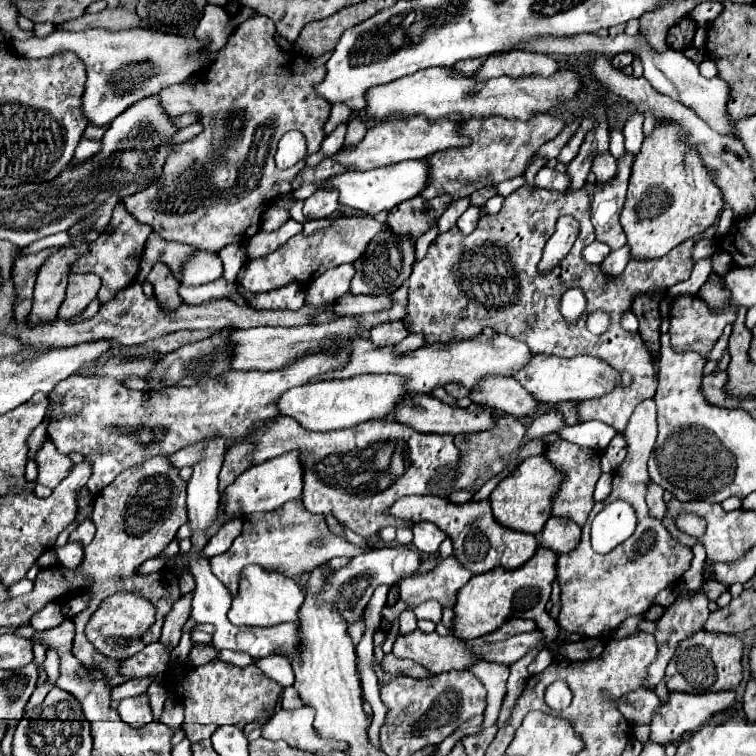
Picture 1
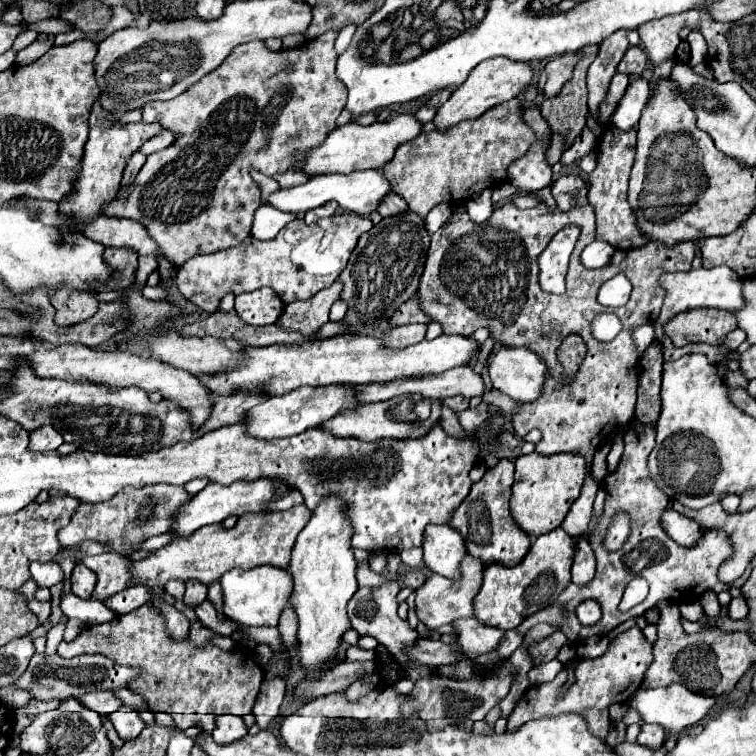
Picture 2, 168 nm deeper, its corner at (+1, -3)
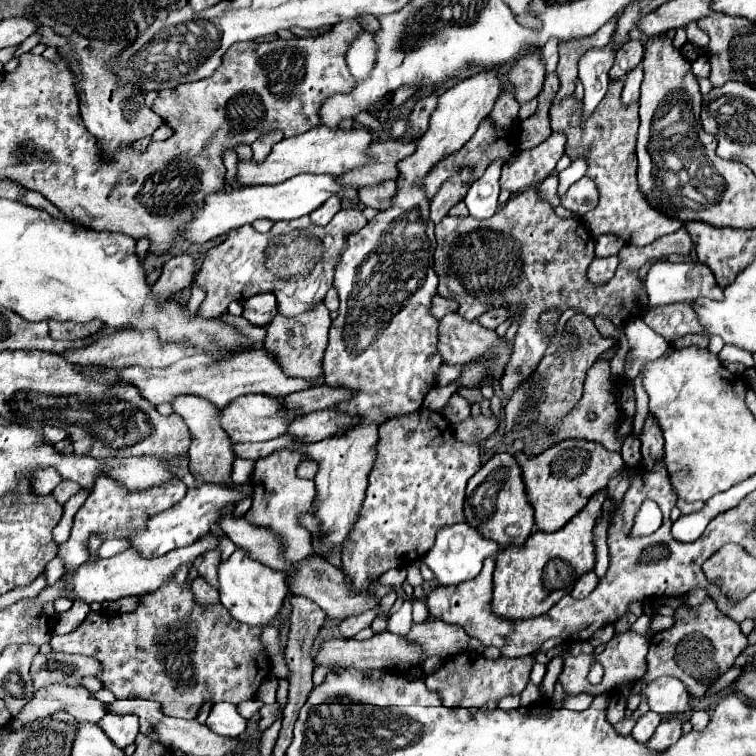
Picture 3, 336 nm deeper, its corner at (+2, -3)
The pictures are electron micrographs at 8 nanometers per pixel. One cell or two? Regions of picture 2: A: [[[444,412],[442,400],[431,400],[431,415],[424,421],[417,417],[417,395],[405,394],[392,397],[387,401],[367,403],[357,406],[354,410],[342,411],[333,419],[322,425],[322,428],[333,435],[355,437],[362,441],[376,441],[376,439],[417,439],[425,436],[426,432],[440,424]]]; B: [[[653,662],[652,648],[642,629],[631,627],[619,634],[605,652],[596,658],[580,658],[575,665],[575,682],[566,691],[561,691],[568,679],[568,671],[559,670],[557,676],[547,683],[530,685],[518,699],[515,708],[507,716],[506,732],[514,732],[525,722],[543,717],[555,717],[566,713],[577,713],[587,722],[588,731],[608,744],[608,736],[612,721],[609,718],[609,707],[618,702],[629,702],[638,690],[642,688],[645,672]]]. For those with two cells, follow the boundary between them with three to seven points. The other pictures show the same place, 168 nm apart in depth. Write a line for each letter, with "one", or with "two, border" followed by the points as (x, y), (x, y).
A: one
B: one

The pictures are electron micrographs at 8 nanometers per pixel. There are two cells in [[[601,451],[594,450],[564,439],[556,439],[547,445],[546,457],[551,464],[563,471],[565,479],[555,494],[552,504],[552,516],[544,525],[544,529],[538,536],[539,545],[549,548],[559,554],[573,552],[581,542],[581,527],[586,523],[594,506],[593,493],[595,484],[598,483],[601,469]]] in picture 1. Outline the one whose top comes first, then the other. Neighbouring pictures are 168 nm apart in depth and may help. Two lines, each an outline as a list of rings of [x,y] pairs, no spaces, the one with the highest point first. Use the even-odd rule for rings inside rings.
[[[556,439],[547,445],[546,457],[551,464],[555,464],[556,467],[563,471],[565,477],[558,493],[555,494],[552,515],[560,519],[573,520],[574,523],[578,524],[578,527],[584,526],[595,503],[593,500],[595,484],[598,483],[600,474],[603,473],[601,469],[601,453],[599,450],[580,446],[564,439]]]
[[[554,515],[544,525],[538,536],[539,545],[559,554],[573,552],[581,542],[581,527],[573,520],[560,519]]]

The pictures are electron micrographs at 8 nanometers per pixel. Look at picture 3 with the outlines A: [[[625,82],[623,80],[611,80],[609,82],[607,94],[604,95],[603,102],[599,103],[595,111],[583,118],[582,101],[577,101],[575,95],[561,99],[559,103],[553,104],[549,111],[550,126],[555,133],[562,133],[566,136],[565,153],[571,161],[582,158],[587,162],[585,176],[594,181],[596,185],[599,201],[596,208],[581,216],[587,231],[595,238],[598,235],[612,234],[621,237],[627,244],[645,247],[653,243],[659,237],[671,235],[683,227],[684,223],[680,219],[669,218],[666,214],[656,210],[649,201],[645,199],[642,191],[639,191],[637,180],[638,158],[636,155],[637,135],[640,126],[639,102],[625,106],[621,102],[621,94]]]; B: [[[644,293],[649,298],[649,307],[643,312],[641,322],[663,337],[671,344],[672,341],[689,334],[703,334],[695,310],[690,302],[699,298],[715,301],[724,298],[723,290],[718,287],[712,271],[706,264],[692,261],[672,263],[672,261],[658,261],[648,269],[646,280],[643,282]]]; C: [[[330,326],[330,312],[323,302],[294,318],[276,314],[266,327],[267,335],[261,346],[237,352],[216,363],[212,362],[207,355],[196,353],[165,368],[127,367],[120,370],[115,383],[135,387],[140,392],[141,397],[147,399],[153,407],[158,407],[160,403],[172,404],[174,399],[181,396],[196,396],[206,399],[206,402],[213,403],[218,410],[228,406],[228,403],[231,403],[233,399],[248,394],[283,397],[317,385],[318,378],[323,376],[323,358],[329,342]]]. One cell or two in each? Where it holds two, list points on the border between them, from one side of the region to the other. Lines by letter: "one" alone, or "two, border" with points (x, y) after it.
A: one
B: two, border (689, 303), (687, 301), (679, 301), (649, 307)
C: two, border (261, 347), (275, 358), (280, 369), (287, 376), (304, 378), (314, 384)

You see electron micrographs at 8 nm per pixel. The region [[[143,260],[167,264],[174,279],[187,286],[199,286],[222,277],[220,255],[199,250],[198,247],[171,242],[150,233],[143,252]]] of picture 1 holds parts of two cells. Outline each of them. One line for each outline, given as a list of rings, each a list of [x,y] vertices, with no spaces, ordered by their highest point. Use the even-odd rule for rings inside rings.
[[[152,232],[145,244],[143,260],[152,264],[164,262],[173,272],[174,279],[181,281],[186,261],[191,260],[197,251],[198,247],[167,241]]]
[[[199,250],[191,260],[186,261],[181,284],[199,286],[214,282],[222,277],[223,264],[220,255],[214,252]]]

